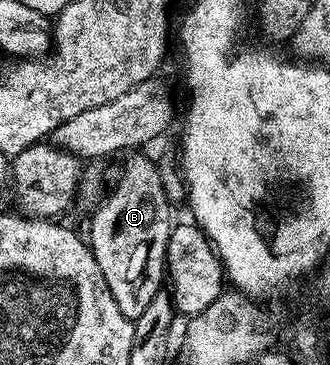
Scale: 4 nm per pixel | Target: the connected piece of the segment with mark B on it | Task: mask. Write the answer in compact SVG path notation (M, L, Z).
M133 151L126 156L129 158L117 173L117 186L110 193L108 190L94 208L98 209L89 221L87 232L95 263L99 263L99 271L103 271L103 279L107 279L107 287L111 295L115 295L115 303L119 303L119 311L130 319L143 315L147 303L162 292L167 277L166 253L171 230L171 202L161 182L158 162L141 153L144 152Z

